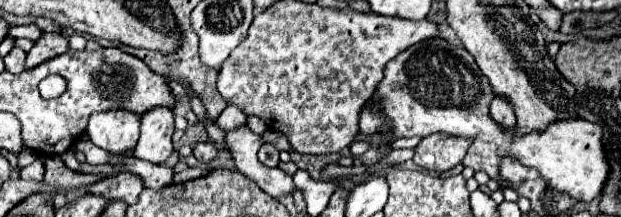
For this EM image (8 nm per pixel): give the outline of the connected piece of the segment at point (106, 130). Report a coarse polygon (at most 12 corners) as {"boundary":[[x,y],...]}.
{"boundary":[[119,109],[93,113],[87,137],[111,155],[139,139],[139,117]]}

